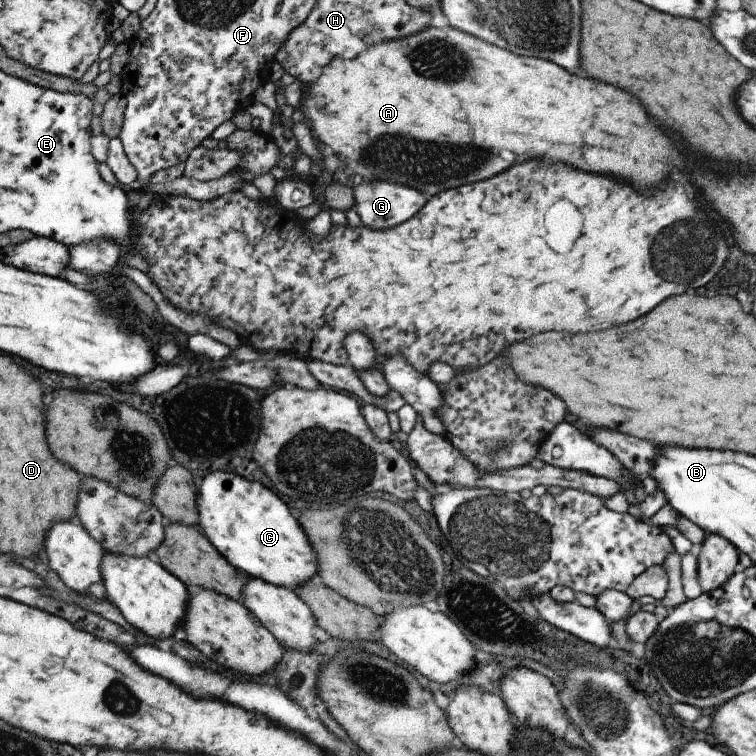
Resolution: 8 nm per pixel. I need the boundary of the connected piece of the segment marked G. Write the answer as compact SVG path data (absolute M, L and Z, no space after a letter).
M374 180L358 184L354 192L354 210L360 218L362 226L372 230L388 230L410 220L427 204L427 195L402 184L394 184L388 180Z

